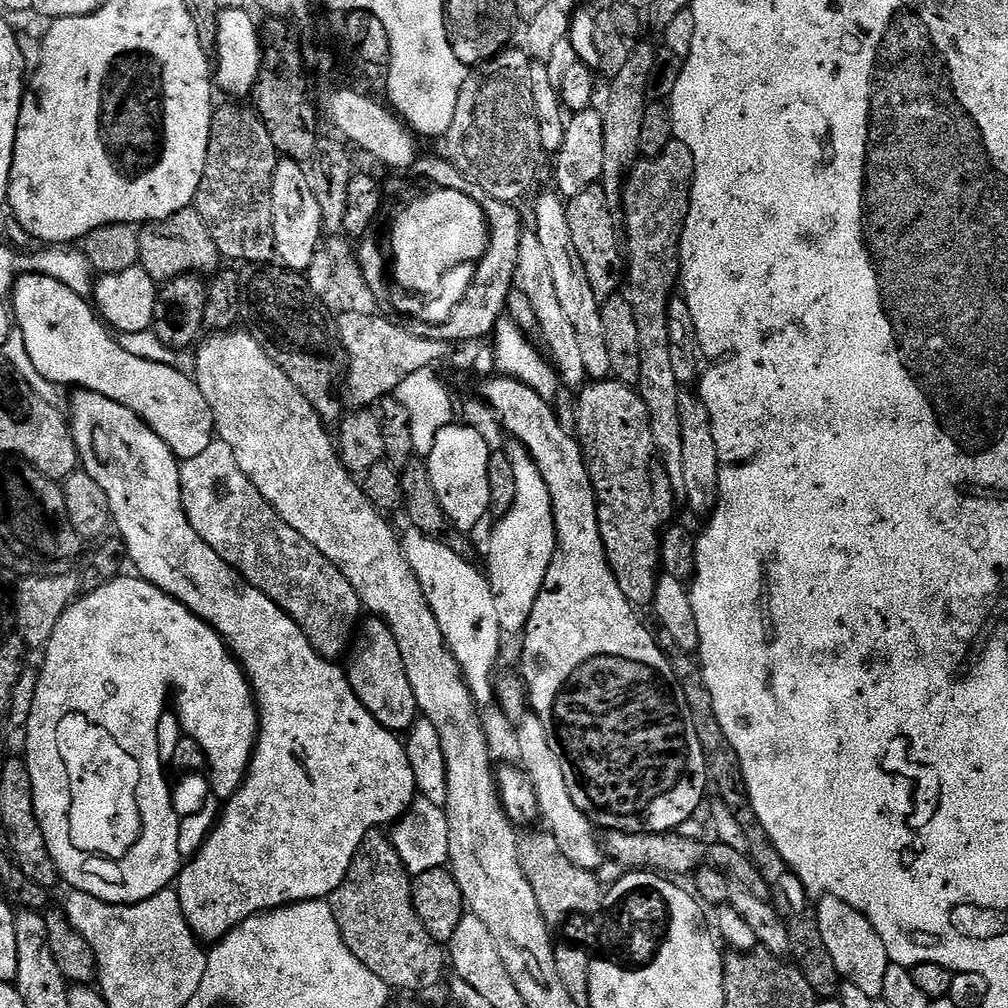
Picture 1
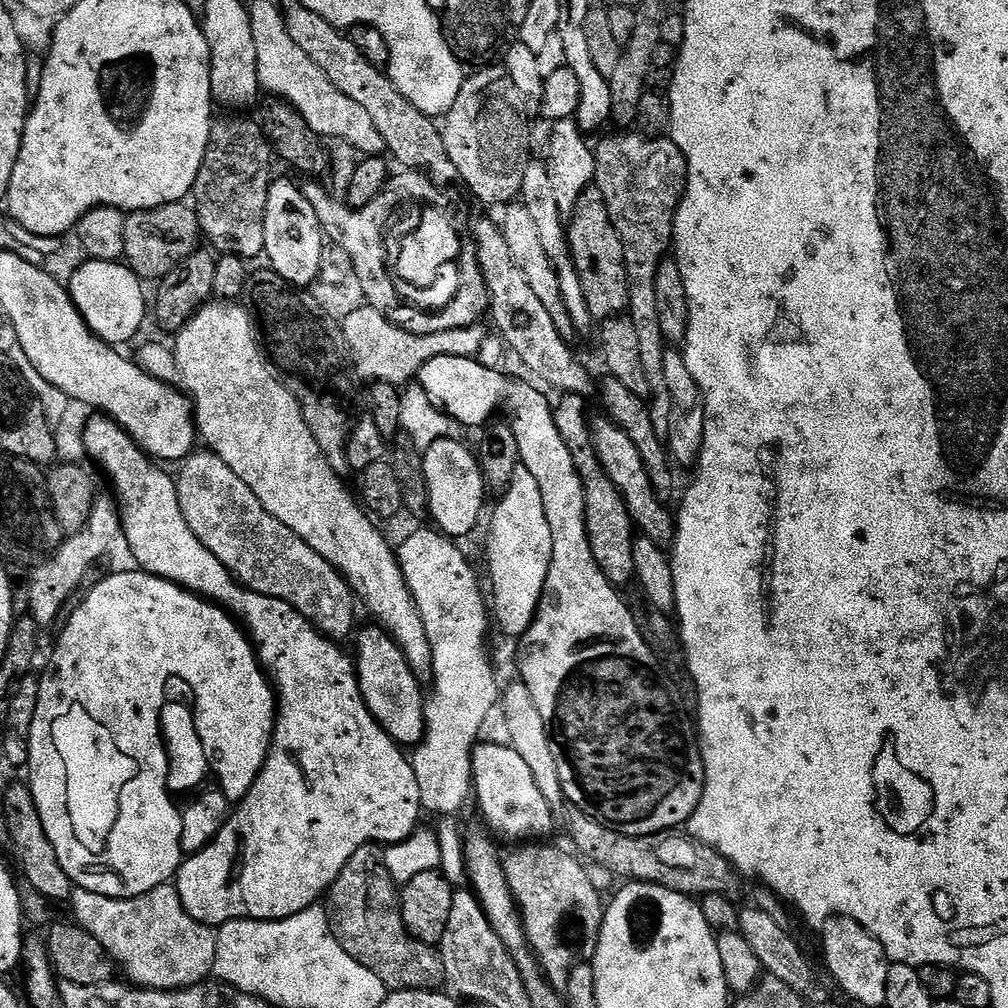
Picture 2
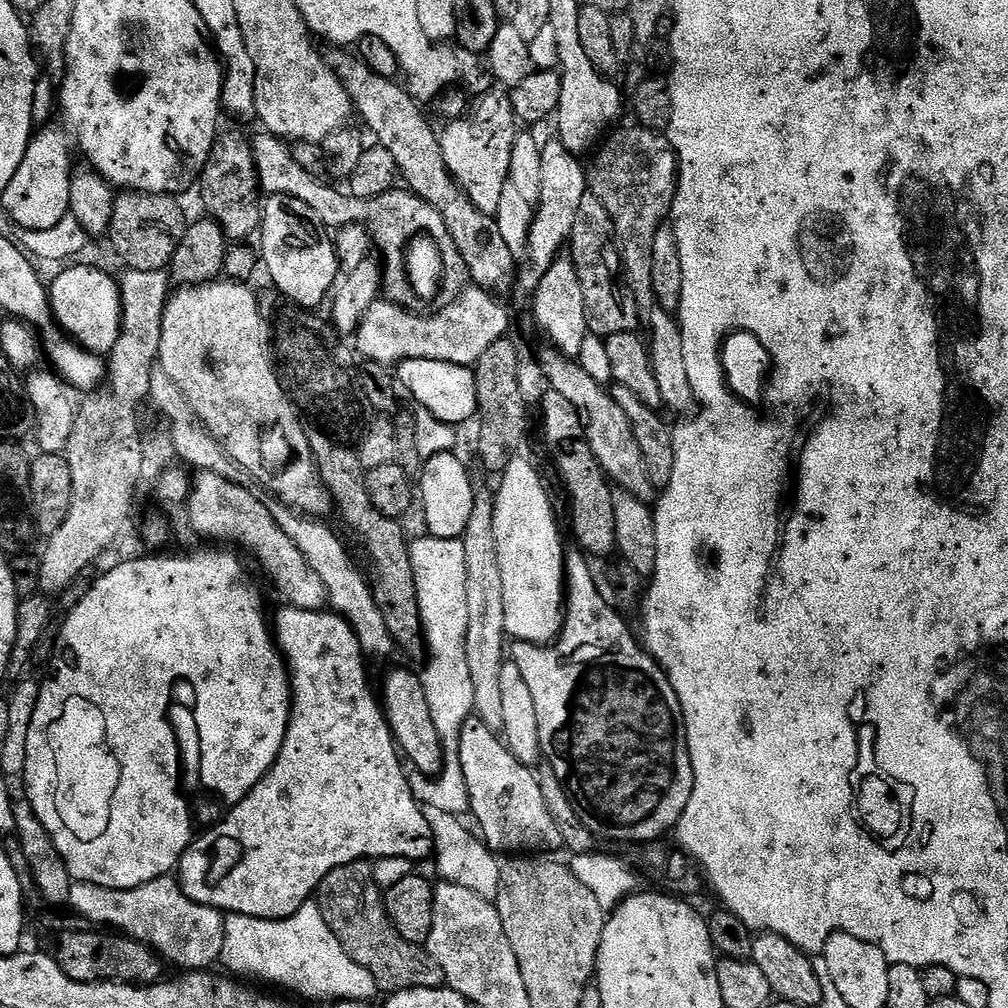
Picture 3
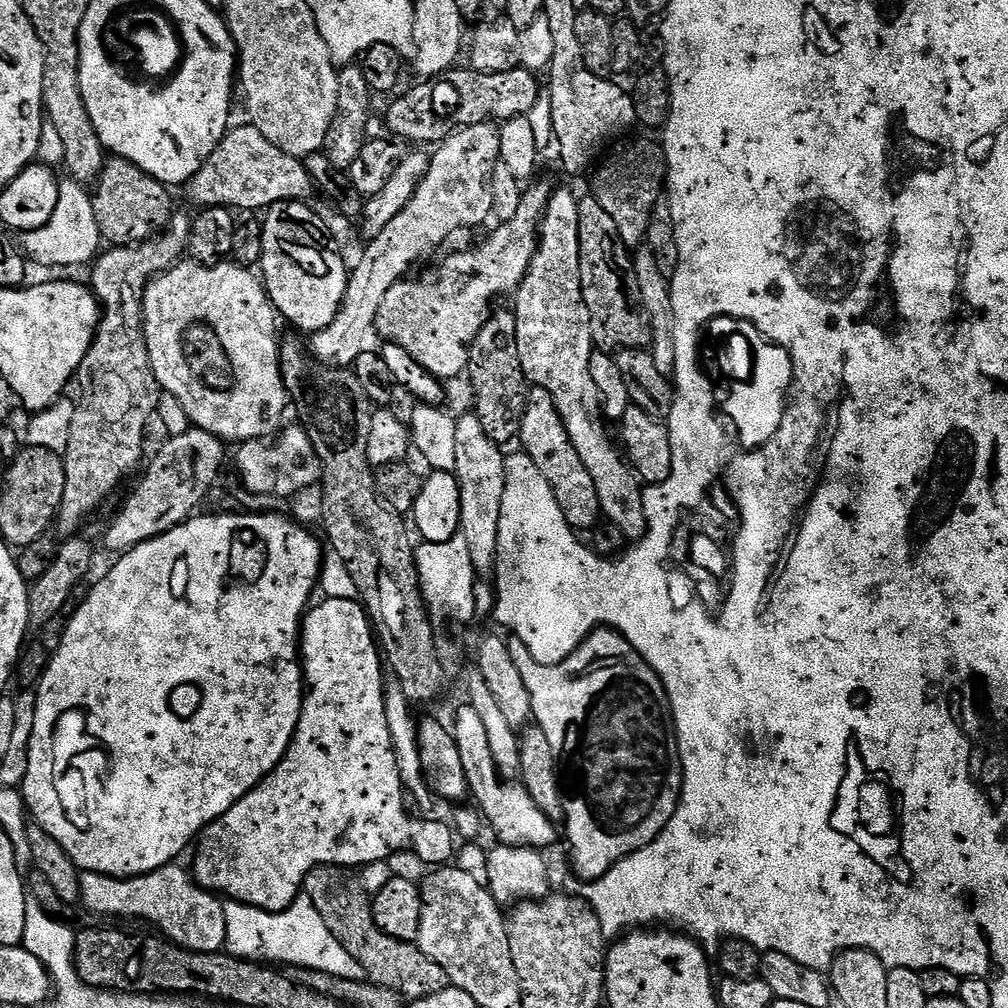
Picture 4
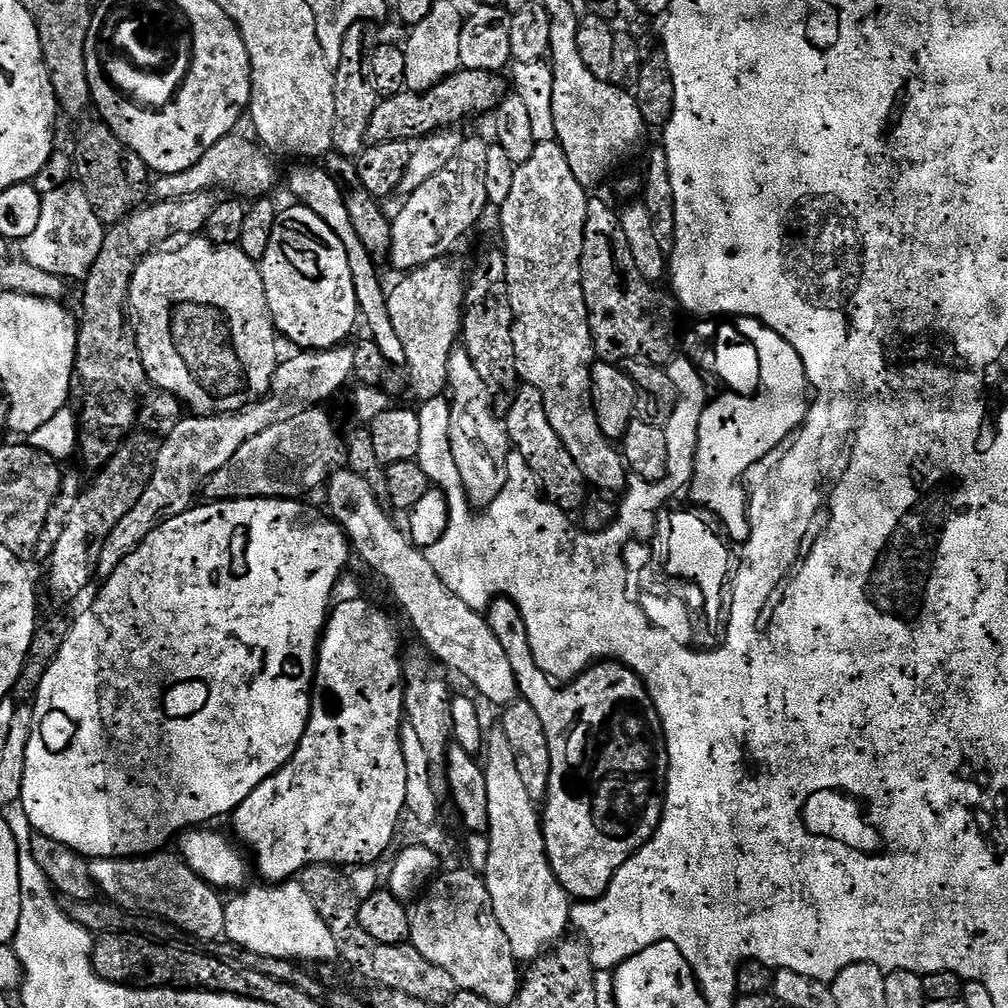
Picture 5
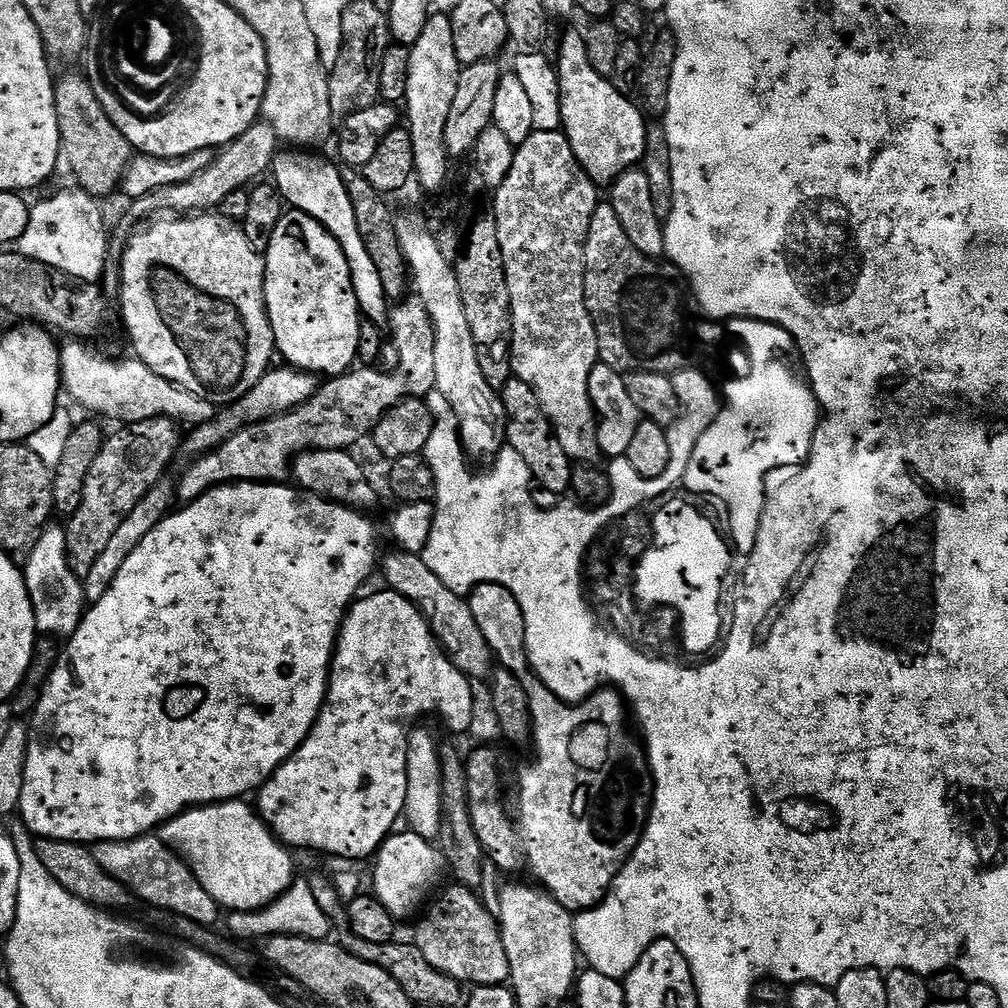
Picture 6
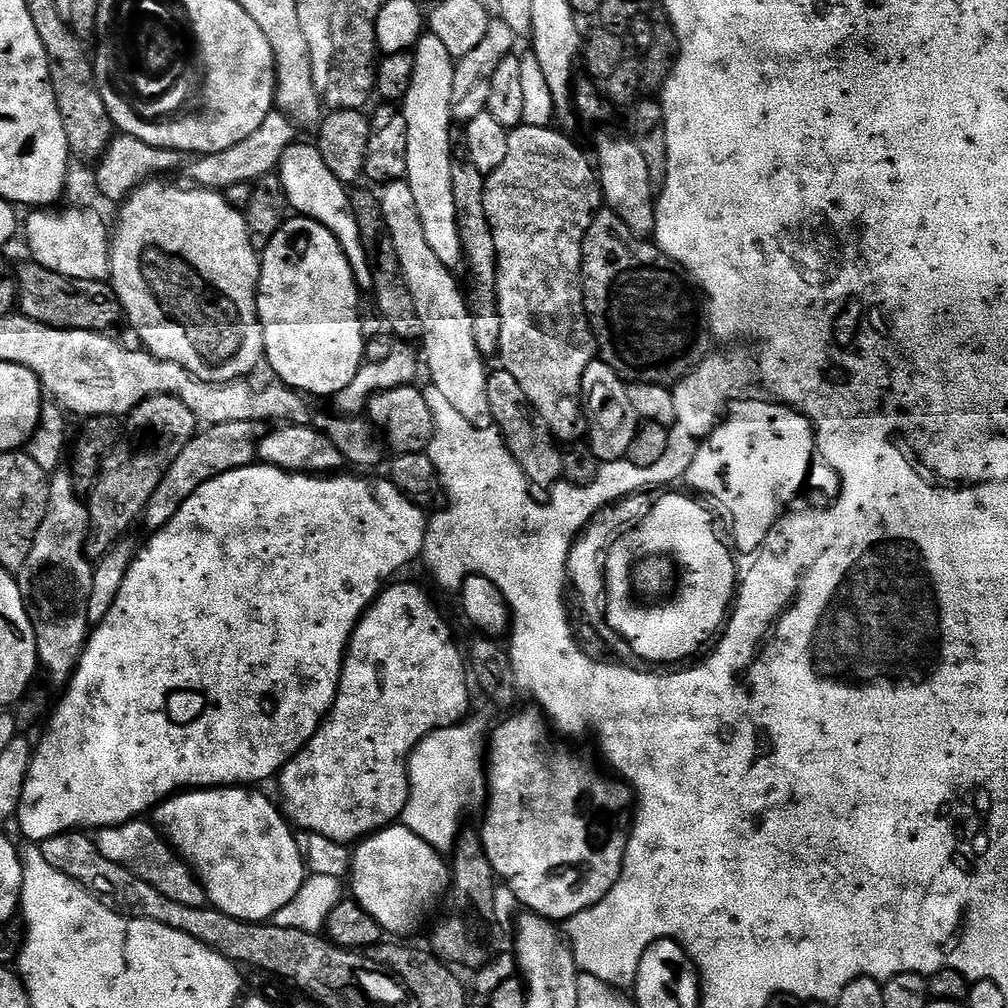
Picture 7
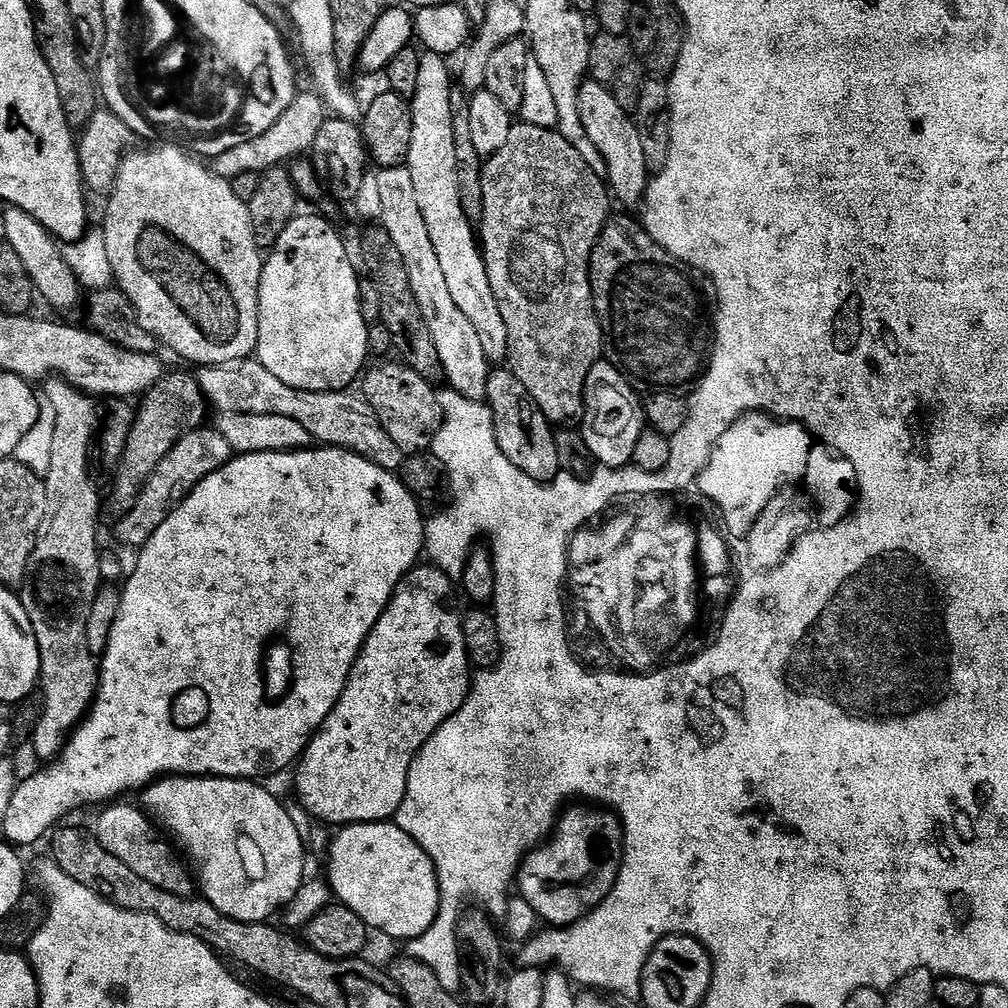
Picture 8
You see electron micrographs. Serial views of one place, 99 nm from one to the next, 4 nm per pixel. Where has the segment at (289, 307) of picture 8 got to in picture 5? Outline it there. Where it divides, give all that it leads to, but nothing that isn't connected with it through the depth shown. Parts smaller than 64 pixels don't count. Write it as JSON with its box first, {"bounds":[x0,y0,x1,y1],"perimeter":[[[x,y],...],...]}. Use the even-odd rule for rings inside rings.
{"bounds":[258,206,358,352],"perimeter":[[[295,206],[277,211],[274,222],[274,234],[270,234],[270,247],[267,248],[263,260],[258,267],[264,279],[264,293],[268,299],[268,309],[272,315],[277,333],[284,336],[300,350],[324,352],[328,348],[339,348],[352,332],[356,320],[358,324],[358,305],[354,294],[354,278],[350,274],[350,262],[346,258],[346,246],[314,214],[314,210],[303,206]]]}

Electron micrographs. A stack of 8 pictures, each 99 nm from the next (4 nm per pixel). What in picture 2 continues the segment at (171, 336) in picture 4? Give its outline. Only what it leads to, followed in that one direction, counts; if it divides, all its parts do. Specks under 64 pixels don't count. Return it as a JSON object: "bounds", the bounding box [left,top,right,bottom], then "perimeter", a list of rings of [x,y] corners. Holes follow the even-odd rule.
{"bounds":[174,302,432,678],"perimeter":[[[209,302],[174,336],[178,370],[182,370],[183,387],[194,401],[199,439],[203,443],[205,440],[210,451],[222,458],[222,462],[226,462],[226,466],[230,466],[230,470],[234,470],[234,474],[238,474],[238,478],[242,478],[242,482],[254,490],[258,502],[262,502],[262,506],[266,506],[266,510],[274,514],[278,522],[294,530],[294,534],[298,534],[306,546],[322,554],[326,562],[338,569],[352,587],[357,601],[363,607],[364,604],[368,607],[369,614],[376,619],[373,621],[402,650],[412,673],[418,678],[427,677],[432,670],[430,638],[426,638],[422,614],[418,614],[418,606],[410,594],[393,545],[391,548],[387,538],[371,524],[373,521],[369,513],[361,507],[357,497],[353,493],[352,497],[344,489],[340,481],[343,480],[341,473],[333,470],[318,442],[314,442],[314,434],[310,434],[310,426],[306,426],[300,404],[292,397],[287,383],[277,375],[273,365],[266,359],[261,341],[254,331],[254,320],[249,309],[240,306],[236,302]]]}

